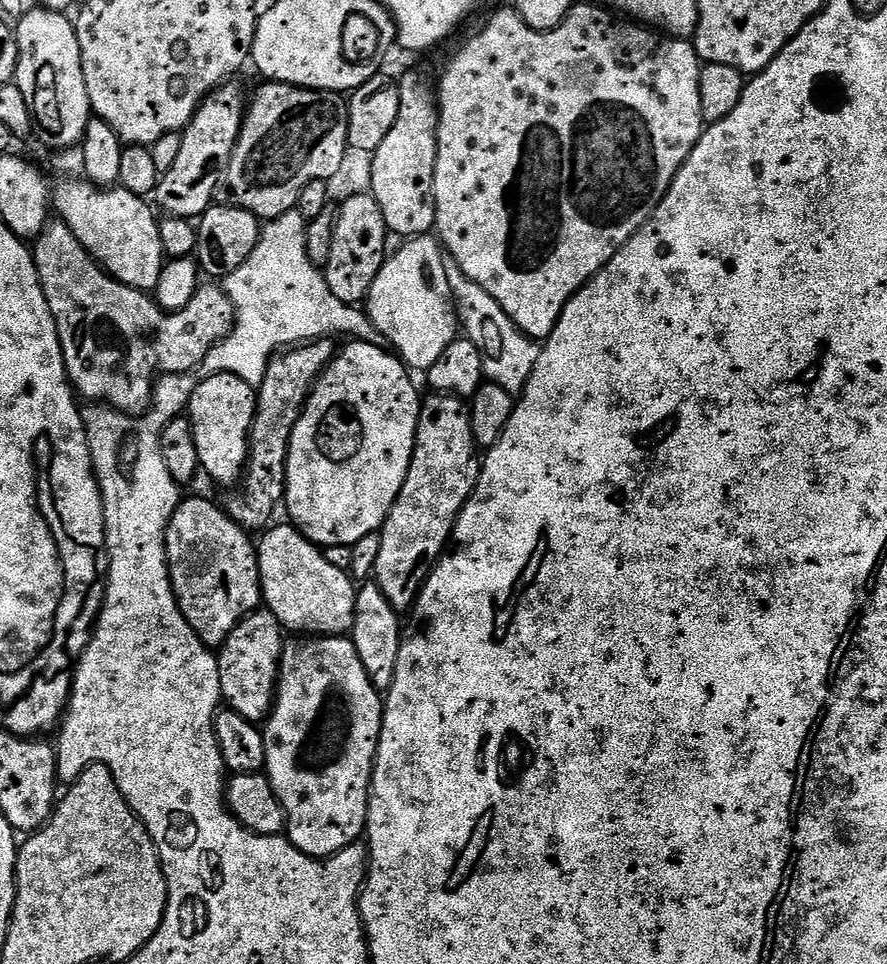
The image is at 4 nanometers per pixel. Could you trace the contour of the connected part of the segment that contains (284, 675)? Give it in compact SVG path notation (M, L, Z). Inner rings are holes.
M308 634L292 639L280 654L274 703L262 728L266 742L264 766L274 794L284 808L286 839L307 856L327 858L357 843L368 827L368 798L384 721L384 700L370 682L370 674L366 674L366 666L362 666L362 658L358 658L358 650L347 635Z

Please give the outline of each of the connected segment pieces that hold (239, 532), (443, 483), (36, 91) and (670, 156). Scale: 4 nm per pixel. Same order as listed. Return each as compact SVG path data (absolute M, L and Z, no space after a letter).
M196 496L193 500L188 498L181 499L180 505L174 510L174 514L168 523L168 530L164 533L164 545L168 551L168 573L172 576L172 589L176 595L178 606L182 610L182 614L186 618L186 622L190 622L190 626L194 630L194 634L198 634L198 638L207 644L209 648L216 650L227 640L228 635L240 625L241 620L250 613L257 611L262 604L262 593L260 590L260 557L258 555L257 545L251 540L249 533L236 524L228 517L227 511L223 507L220 508L212 500L203 500L202 497Z
M428 394L423 397L410 470L379 531L382 550L378 550L374 573L374 582L398 614L407 613L415 605L428 573L449 547L456 519L480 477L482 460L470 430L468 410L469 405L459 396Z
M33 6L14 24L20 51L14 82L26 98L26 106L30 106L35 139L40 139L49 150L77 147L93 115L82 74L82 50L78 46L76 25L68 18L63 12Z
M577 3L565 18L549 32L539 32L526 22L511 7L496 12L488 25L477 36L472 36L452 56L444 68L438 84L438 107L440 125L436 131L436 169L434 190L436 199L436 226L438 240L447 255L462 266L462 274L470 278L506 314L537 342L548 339L559 322L562 310L575 292L590 283L604 267L626 246L626 242L654 214L664 195L670 190L678 170L700 141L706 127L702 118L702 94L698 94L702 61L689 41L677 40L656 30L649 30L636 22L629 22L613 14L603 6Z

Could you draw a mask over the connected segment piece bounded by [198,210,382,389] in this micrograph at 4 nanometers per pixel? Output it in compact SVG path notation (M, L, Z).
M295 210L263 225L258 246L234 274L223 277L222 287L236 308L236 322L232 333L215 344L200 363L201 377L225 372L259 389L268 363L281 350L344 335L368 344L381 343L380 331L367 311L322 294L321 269L314 268L306 254L306 221Z

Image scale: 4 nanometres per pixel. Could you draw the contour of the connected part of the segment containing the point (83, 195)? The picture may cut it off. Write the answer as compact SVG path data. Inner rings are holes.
M91 182L65 184L68 185L56 192L59 219L68 225L80 245L109 276L140 292L151 293L158 286L158 278L166 263L160 220L153 205L145 197L130 194L119 186L98 188Z

